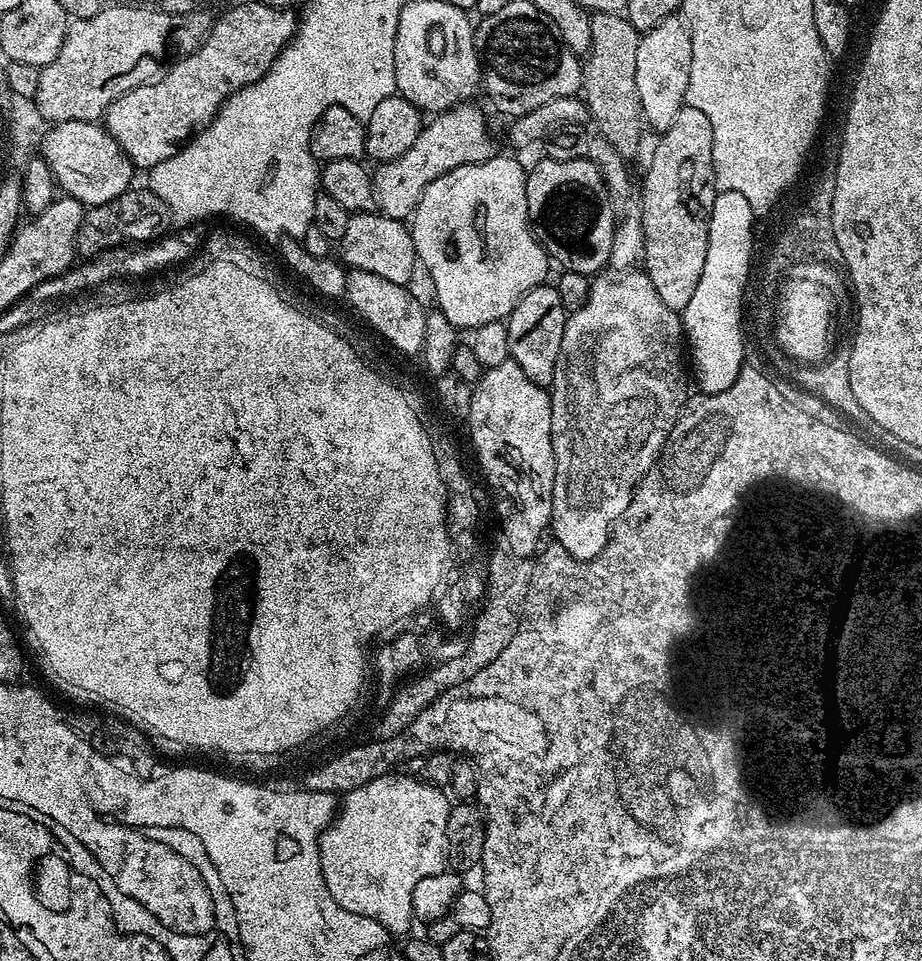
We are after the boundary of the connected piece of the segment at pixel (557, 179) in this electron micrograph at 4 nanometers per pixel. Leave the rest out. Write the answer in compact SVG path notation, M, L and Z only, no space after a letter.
M542 158L527 173L526 206L528 207L528 223L544 251L553 261L561 265L561 269L570 272L581 272L591 277L601 267L607 265L610 258L610 246L614 242L614 230L618 220L608 200L599 170L587 158L577 160L554 160Z

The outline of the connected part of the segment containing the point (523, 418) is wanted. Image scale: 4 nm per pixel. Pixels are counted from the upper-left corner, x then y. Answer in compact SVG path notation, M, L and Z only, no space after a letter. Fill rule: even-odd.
M511 358L502 362L502 366L484 369L480 381L472 389L467 431L471 445L475 449L475 459L480 460L480 468L484 471L487 487L490 488L496 484L507 497L510 524L507 527L505 540L511 554L517 557L531 557L541 547L540 539L543 538L544 532L546 536L552 523L552 495L554 494L556 463L552 445L551 417L552 397L549 389L540 388L534 382L530 382L522 366L518 366Z

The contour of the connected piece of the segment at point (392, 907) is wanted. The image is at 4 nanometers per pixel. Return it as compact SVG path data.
M389 774L366 782L366 786L358 786L358 790L343 793L332 823L320 834L322 878L342 910L374 918L374 922L381 924L393 937L405 935L403 932L414 924L414 886L418 886L422 878L430 878L430 874L438 874L446 868L446 822L450 800L440 792L439 787L426 785L409 774Z

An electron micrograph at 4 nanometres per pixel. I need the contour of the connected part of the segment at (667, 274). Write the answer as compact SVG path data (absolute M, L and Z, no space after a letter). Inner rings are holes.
M683 106L658 138L638 201L644 231L642 268L654 282L658 298L680 314L698 287L702 266L706 266L708 219L718 191L712 165L714 128L702 110Z

